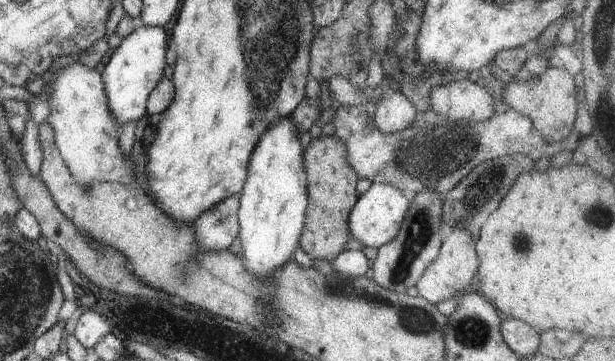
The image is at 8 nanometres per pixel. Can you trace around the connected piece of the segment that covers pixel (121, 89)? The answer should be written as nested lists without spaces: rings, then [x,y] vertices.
[[[142,24],[129,36],[123,38],[123,42],[110,52],[109,62],[106,62],[101,74],[111,116],[120,126],[145,116],[149,94],[159,84],[159,80],[164,77],[163,69],[167,66],[167,62],[165,62],[167,50],[165,29],[161,26]]]

